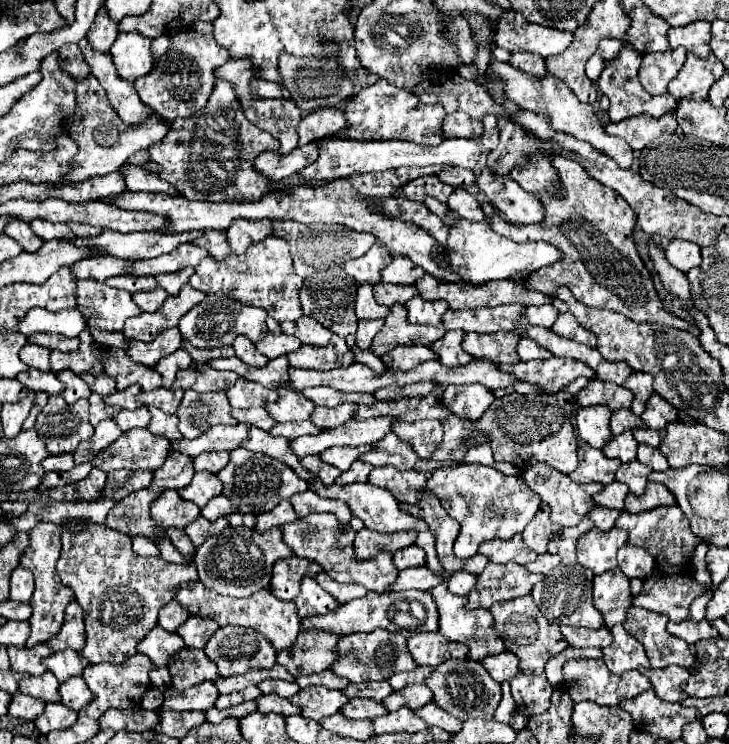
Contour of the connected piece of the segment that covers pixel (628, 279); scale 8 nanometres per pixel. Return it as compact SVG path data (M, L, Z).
M554 155L552 165L556 167L566 197L538 195L546 207L546 215L536 225L512 225L500 217L486 217L492 229L514 241L546 241L562 253L562 259L546 265L530 275L524 283L528 291L540 291L544 295L554 295L558 287L568 287L574 297L586 307L610 309L626 315L636 323L662 323L684 329L694 337L700 335L694 323L688 323L672 313L668 313L658 297L652 275L646 269L638 247L634 243L636 213L628 203L616 195L616 191L604 187L600 181L592 179L576 161Z

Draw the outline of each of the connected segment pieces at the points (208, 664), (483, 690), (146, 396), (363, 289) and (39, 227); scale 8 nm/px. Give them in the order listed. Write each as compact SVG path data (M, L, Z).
M180 649L170 661L168 671L172 677L172 687L188 689L200 681L214 681L218 677L216 663L212 663L200 649Z
M450 659L440 663L440 667L434 669L434 673L424 681L428 687L432 687L434 693L434 703L448 711L450 715L454 715L460 721L466 719L474 719L474 717L482 717L482 719L492 719L502 691L500 691L500 683L496 683L488 671L484 671L484 667L478 661L472 659Z
M154 389L154 391L148 391L148 393L140 393L138 395L138 401L146 407L154 405L154 407L160 407L164 413L176 413L178 411L178 405L182 401L182 395L184 391L182 389Z
M358 285L356 291L356 315L358 319L384 319L388 317L390 309L378 305L372 297L372 285Z
M34 219L30 221L30 229L42 239L42 241L50 241L50 239L76 239L76 235L72 233L72 229L66 223L48 223L44 219Z

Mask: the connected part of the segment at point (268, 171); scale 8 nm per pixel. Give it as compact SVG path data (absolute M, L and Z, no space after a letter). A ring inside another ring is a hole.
M310 143L304 147L296 147L288 155L264 151L254 159L254 169L258 173L262 173L270 183L274 183L274 181L280 181L288 175L298 173L302 167L310 165L312 161L316 161L316 145Z

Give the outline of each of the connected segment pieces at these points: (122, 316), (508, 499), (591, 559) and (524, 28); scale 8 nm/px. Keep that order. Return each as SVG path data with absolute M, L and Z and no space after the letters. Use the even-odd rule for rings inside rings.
M96 281L78 283L76 309L84 315L88 327L102 331L124 331L126 319L142 313L128 291L112 289Z
M456 465L456 467L440 467L432 473L428 481L428 489L436 493L442 501L444 509L450 517L460 523L460 535L454 543L454 555L460 559L468 559L476 555L478 545L490 539L512 539L516 533L524 531L524 527L536 515L542 499L536 495L520 475L502 475L494 467L486 465Z
M590 529L588 533L580 535L576 551L578 551L578 563L582 567L592 569L596 575L604 573L608 569L616 567L616 551L626 545L628 535L622 529L612 531L596 531Z
M506 11L500 19L494 35L494 45L510 53L528 51L540 57L552 57L562 53L572 43L572 33L552 31L550 27L528 23L520 13Z

